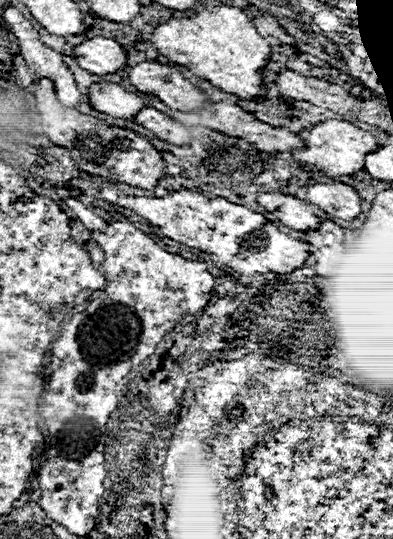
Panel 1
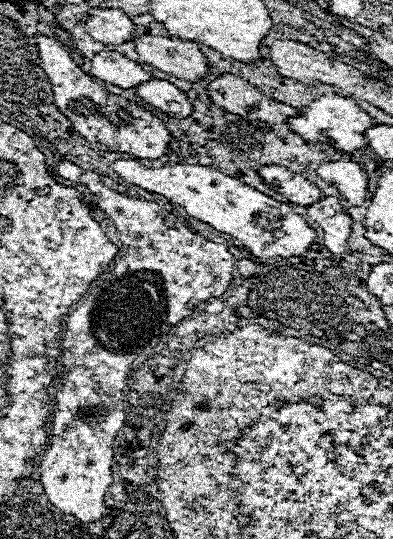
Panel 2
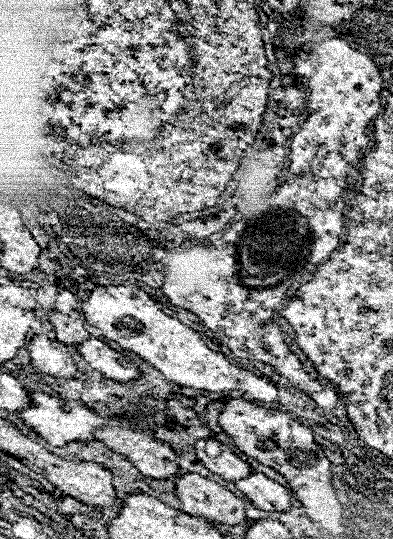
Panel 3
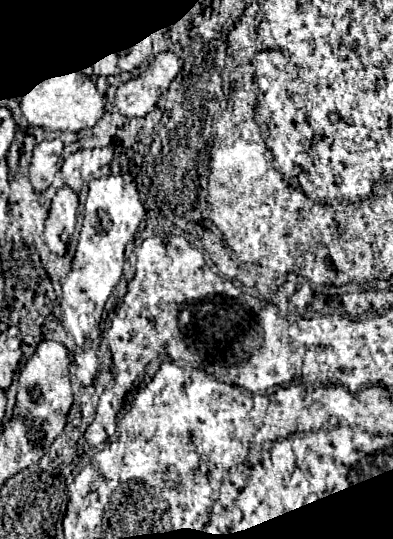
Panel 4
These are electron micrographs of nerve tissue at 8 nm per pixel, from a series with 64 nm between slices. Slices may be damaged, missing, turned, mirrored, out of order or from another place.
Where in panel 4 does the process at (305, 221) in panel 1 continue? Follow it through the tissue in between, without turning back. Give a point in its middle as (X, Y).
(59, 231)

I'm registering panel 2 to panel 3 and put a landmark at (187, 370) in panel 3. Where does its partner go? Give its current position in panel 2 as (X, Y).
(201, 181)

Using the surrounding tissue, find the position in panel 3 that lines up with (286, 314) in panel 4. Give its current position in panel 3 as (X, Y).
(280, 183)

